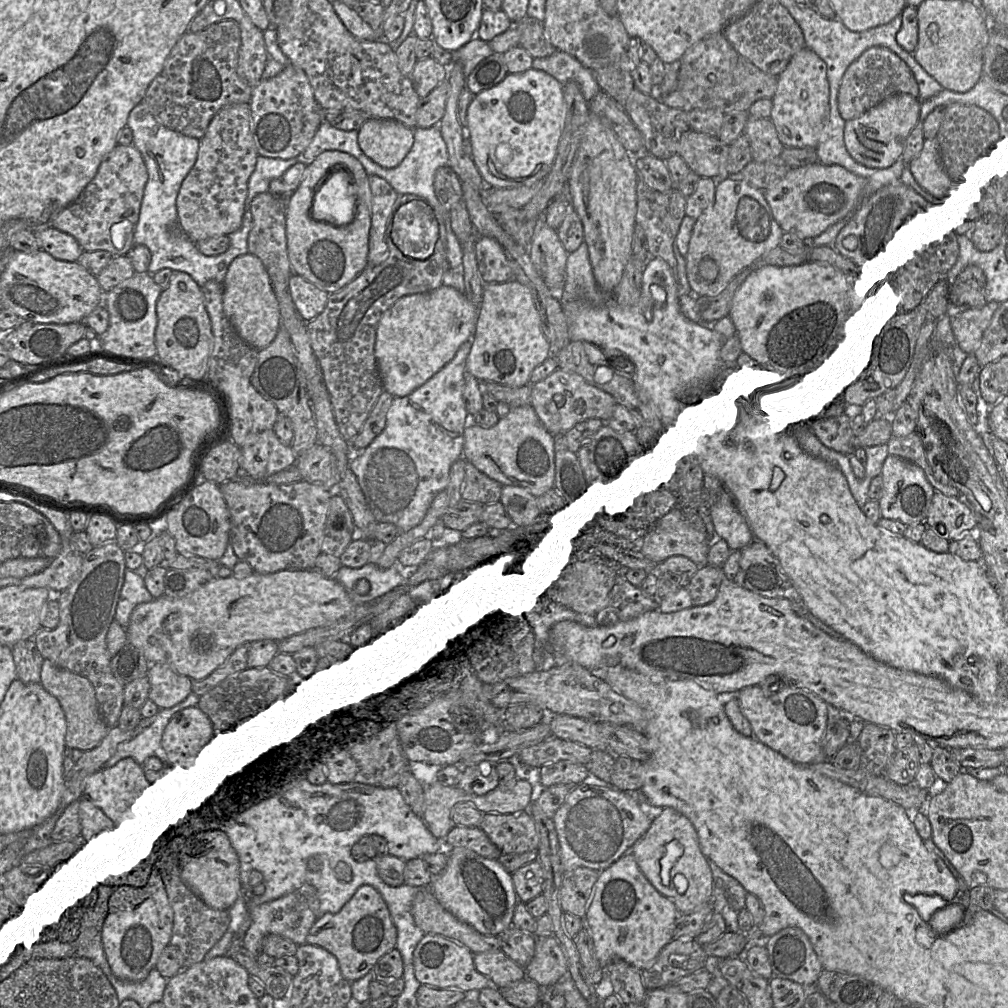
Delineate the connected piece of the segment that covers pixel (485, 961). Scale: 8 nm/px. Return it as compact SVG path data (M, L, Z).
M501 949L474 954L477 971L498 989L508 987L527 977L526 970L509 958Z

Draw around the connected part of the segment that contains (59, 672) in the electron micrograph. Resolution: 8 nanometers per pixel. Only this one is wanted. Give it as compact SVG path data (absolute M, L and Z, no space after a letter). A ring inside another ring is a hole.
M48 659L43 661L40 676L44 689L59 701L64 711L67 722L66 747L86 752L99 746L107 736L109 727L101 716L91 682L86 677L58 667Z

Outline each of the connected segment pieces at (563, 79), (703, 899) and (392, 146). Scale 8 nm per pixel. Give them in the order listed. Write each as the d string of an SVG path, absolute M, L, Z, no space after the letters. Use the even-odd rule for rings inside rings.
M556 50L550 56L533 58L532 68L550 74L563 85L575 81L587 102L601 91L593 72L566 52Z
M664 808L628 852L634 856L640 870L653 887L675 904L679 914L689 914L711 901L713 877L708 859L700 849L693 824L677 810ZM676 874L684 875L688 881L687 890L683 894L674 886L673 877Z
M369 118L358 130L364 154L384 168L401 163L414 143L413 129L390 119Z

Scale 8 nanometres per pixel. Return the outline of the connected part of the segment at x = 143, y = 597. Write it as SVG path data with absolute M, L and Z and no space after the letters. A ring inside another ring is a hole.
M126 569L124 584L120 591L120 598L116 606L115 620L127 628L133 609L140 603L150 602L154 599L145 586L144 579L131 569Z

